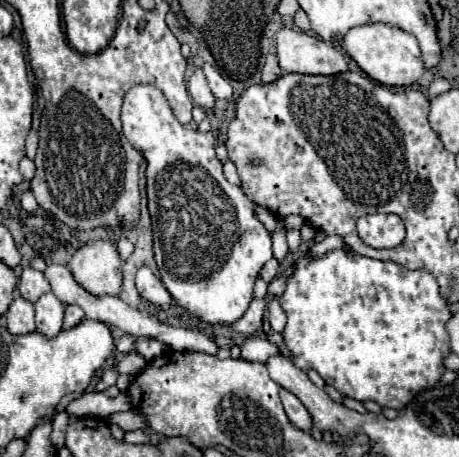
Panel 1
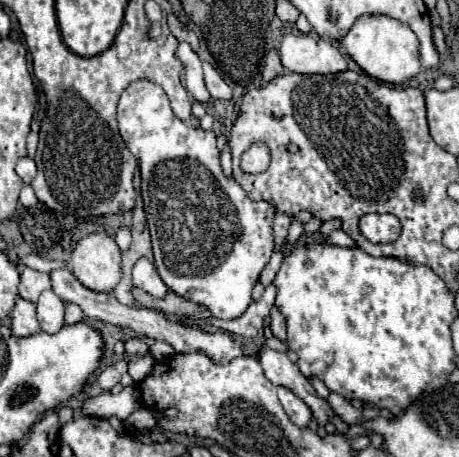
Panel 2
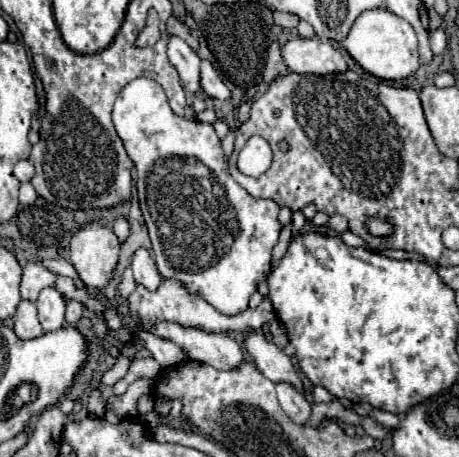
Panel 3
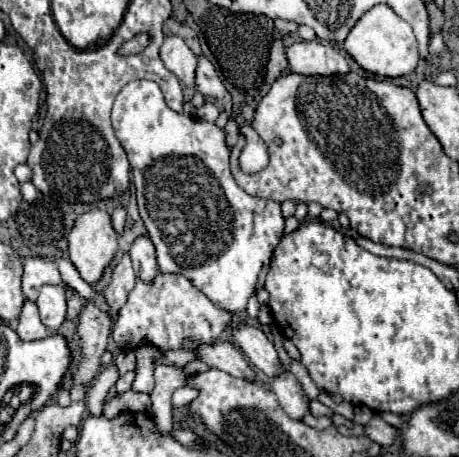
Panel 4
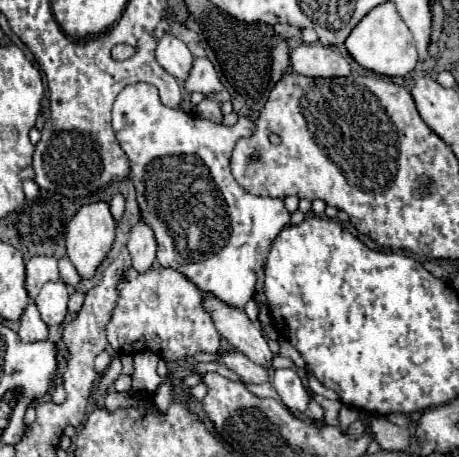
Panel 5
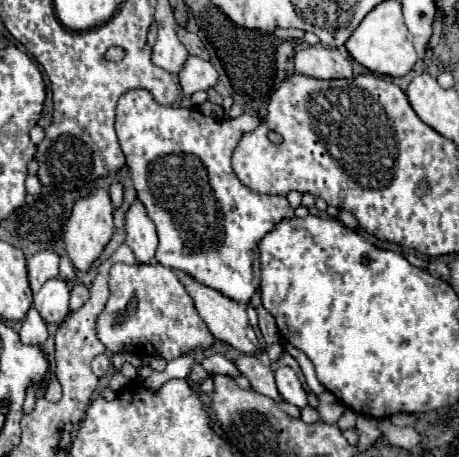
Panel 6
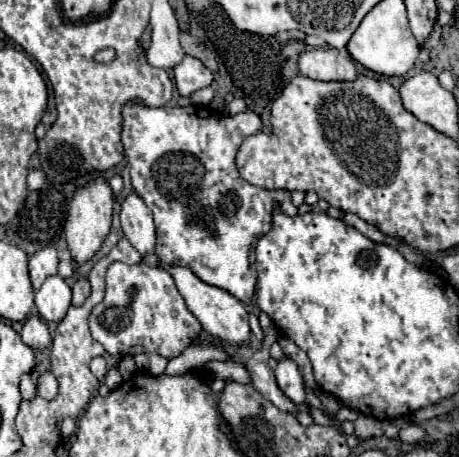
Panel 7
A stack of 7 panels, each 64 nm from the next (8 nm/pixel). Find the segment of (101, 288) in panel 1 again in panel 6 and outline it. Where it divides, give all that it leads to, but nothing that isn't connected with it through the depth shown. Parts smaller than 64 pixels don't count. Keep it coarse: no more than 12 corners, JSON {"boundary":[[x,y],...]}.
{"boundary":[[96,190],[74,204],[64,244],[88,272],[114,234],[112,202]]}

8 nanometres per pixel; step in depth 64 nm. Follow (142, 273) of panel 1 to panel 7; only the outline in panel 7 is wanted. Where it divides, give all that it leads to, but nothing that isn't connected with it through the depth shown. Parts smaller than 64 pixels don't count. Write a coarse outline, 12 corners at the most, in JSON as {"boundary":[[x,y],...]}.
{"boundary":[[140,196],[122,200],[124,238],[148,258],[156,246],[154,220]]}

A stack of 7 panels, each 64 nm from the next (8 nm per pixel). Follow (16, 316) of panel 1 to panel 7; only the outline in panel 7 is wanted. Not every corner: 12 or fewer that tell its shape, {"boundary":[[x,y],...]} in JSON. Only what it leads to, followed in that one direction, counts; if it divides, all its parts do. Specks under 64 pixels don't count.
{"boundary":[[38,314],[24,320],[22,342],[44,350],[52,342],[48,326]]}

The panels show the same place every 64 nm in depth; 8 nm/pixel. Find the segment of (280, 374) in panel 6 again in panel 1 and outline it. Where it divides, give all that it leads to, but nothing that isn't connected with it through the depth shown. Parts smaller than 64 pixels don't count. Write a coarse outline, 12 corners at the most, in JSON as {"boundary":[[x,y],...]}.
{"boundary":[[288,390],[280,398],[288,420],[310,432],[312,418],[306,406]]}

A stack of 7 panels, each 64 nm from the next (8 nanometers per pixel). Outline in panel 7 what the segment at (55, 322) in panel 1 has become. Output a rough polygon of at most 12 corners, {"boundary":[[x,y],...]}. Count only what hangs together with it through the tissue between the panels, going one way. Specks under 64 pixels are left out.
{"boundary":[[50,276],[34,304],[46,322],[60,322],[70,308],[70,286]]}

